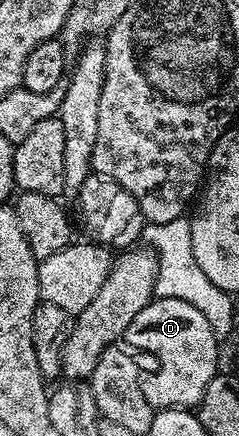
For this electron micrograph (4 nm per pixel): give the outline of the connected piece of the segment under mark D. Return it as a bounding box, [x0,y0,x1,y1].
[124,297,220,408]

